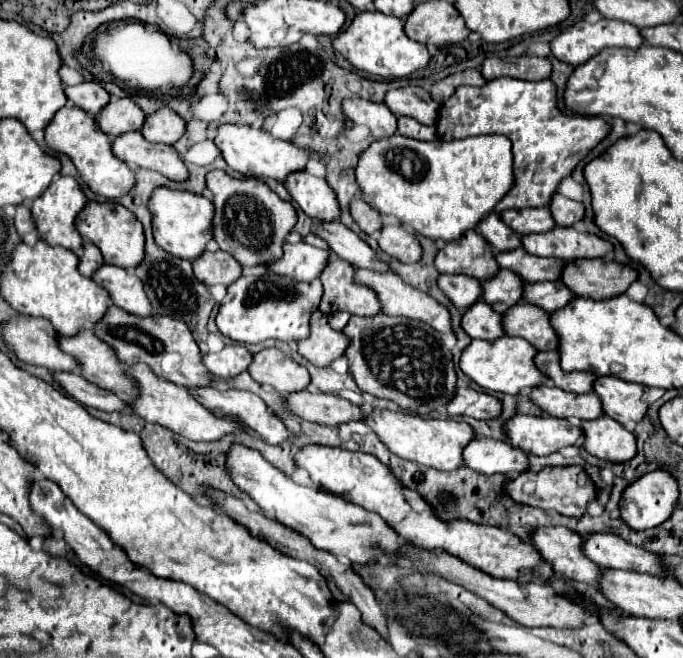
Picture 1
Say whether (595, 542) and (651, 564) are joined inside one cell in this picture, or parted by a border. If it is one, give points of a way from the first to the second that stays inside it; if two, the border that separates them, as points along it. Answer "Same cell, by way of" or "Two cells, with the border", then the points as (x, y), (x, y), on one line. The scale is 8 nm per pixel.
Same cell, by way of (607, 544)

